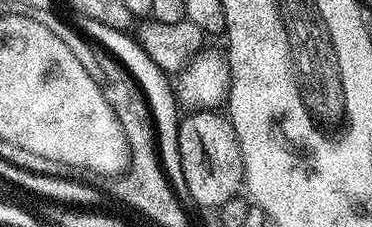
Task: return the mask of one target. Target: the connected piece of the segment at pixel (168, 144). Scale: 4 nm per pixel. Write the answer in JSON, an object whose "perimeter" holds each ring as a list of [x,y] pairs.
{"perimeter":[[[84,17],[81,22],[78,25],[80,33],[89,42],[99,46],[101,50],[103,50],[102,48],[109,49],[116,56],[115,60],[131,74],[133,80],[140,86],[141,92],[144,93],[144,97],[148,101],[149,111],[156,128],[156,147],[159,150],[160,165],[168,177],[173,195],[183,209],[187,211],[195,210],[197,206],[194,203],[194,195],[190,195],[190,187],[186,187],[186,178],[182,175],[182,157],[178,155],[178,127],[180,126],[182,113],[178,108],[177,94],[174,92],[174,85],[169,74],[161,71],[154,63],[154,59],[150,59],[150,55],[146,55],[146,51],[139,40],[132,38],[131,41],[127,32],[116,30],[111,25],[88,17]]]}

